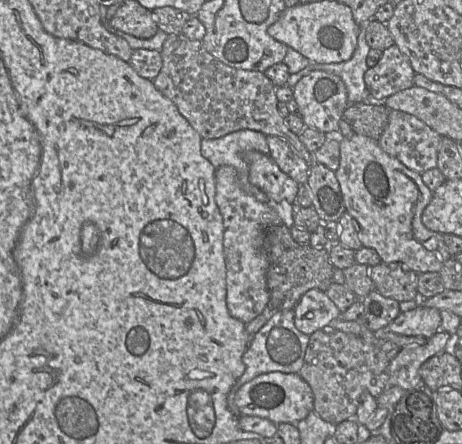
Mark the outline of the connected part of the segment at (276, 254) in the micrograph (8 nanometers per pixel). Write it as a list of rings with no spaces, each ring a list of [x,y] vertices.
[[[284,223],[266,230],[265,250],[269,261],[267,286],[270,294],[268,308],[271,311],[294,309],[306,292],[311,289],[326,292],[333,283],[334,266],[329,260],[328,248],[297,243]]]

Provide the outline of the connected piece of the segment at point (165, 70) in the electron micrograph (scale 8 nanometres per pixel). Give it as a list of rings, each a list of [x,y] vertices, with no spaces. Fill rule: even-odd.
[[[182,33],[168,34],[160,53],[163,64],[153,84],[177,106],[202,138],[219,138],[237,130],[252,129],[283,139],[308,166],[315,163],[314,154],[285,124],[277,108],[276,87],[264,72],[228,66],[209,53],[202,41],[191,40]]]

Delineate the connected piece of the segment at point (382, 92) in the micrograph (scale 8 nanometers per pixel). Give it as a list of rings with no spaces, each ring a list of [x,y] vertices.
[[[396,44],[382,51],[378,63],[364,74],[365,85],[373,98],[384,101],[387,97],[414,85],[410,61]]]

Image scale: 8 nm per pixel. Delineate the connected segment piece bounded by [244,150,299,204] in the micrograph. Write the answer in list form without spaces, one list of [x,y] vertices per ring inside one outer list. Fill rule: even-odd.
[[[248,151],[244,159],[249,164],[249,182],[279,204],[293,204],[299,184],[280,170],[269,156],[258,151]]]

